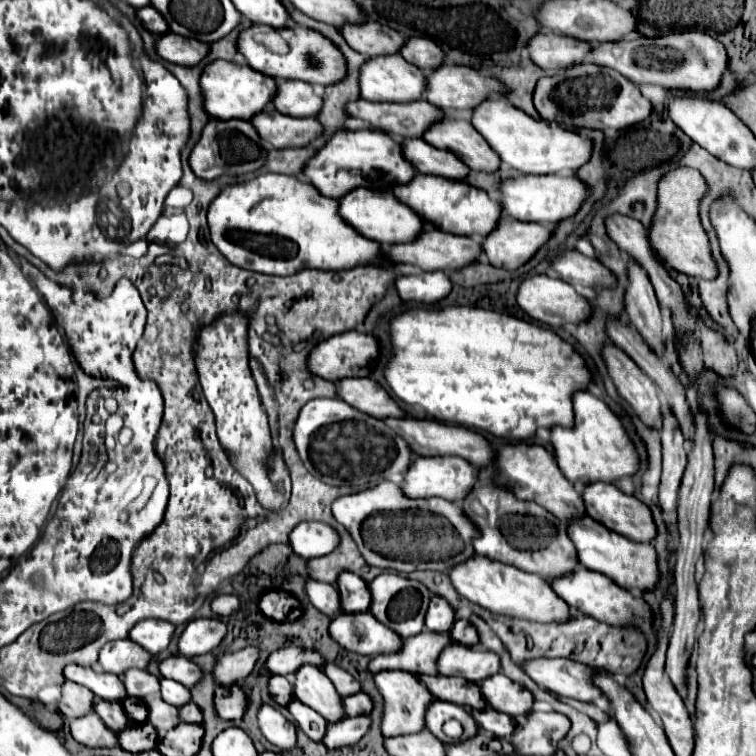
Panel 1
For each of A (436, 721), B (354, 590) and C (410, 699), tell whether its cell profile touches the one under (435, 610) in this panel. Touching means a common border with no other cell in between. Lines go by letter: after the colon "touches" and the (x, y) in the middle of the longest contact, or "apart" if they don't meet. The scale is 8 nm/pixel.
A: apart
B: apart
C: apart

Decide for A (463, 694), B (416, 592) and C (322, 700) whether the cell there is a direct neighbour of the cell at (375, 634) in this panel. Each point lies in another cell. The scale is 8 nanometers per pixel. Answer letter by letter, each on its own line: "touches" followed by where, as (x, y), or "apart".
A: apart
B: touches (384, 625)
C: apart

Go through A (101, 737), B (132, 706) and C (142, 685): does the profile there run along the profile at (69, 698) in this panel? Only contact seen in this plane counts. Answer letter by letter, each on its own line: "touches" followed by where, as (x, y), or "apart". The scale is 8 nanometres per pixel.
A: touches (79, 716)
B: apart
C: apart

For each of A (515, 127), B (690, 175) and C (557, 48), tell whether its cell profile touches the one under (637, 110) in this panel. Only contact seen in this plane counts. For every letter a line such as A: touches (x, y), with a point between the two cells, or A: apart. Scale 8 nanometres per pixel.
A: touches (555, 126)
B: apart
C: touches (567, 66)

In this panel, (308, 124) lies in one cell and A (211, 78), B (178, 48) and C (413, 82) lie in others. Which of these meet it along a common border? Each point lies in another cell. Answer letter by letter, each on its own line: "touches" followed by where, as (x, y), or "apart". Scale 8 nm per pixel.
A: touches (257, 112)
B: apart
C: apart

